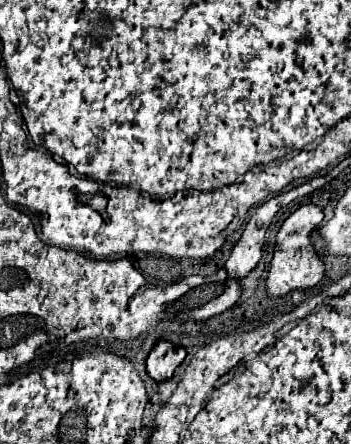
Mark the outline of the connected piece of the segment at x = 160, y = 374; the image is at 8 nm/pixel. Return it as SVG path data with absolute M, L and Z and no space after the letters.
M157 342L147 358L147 374L155 382L165 382L173 376L175 368L183 362L185 348L173 346L171 342Z

